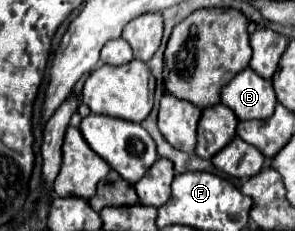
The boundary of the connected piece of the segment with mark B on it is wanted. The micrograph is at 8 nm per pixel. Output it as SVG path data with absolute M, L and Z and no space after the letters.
M249 67L223 87L221 103L227 105L239 121L267 119L273 115L277 99L271 81L261 79Z

